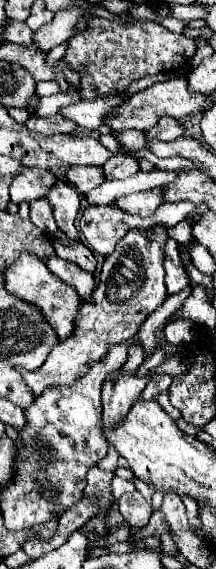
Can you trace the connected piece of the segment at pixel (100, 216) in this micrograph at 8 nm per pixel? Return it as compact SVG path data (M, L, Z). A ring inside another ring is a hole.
M91 205L83 211L83 217L79 221L85 243L101 255L111 253L117 241L125 237L127 229L135 225L141 227L139 217L131 217L111 205L105 205L105 207Z

